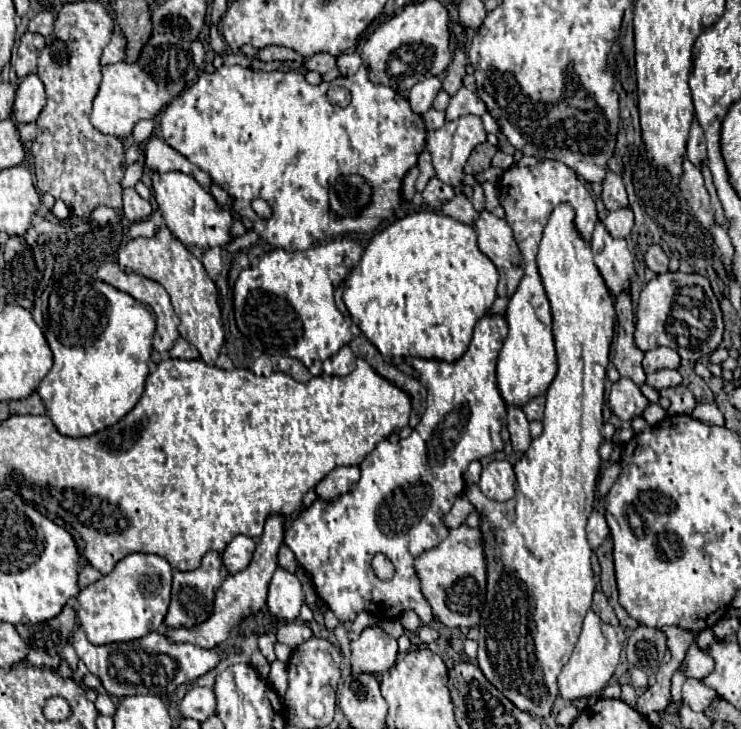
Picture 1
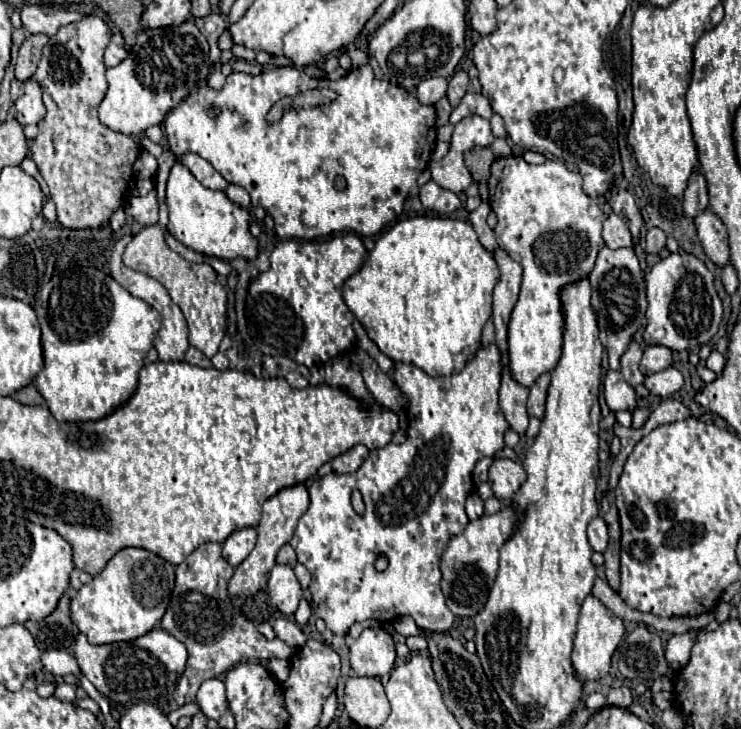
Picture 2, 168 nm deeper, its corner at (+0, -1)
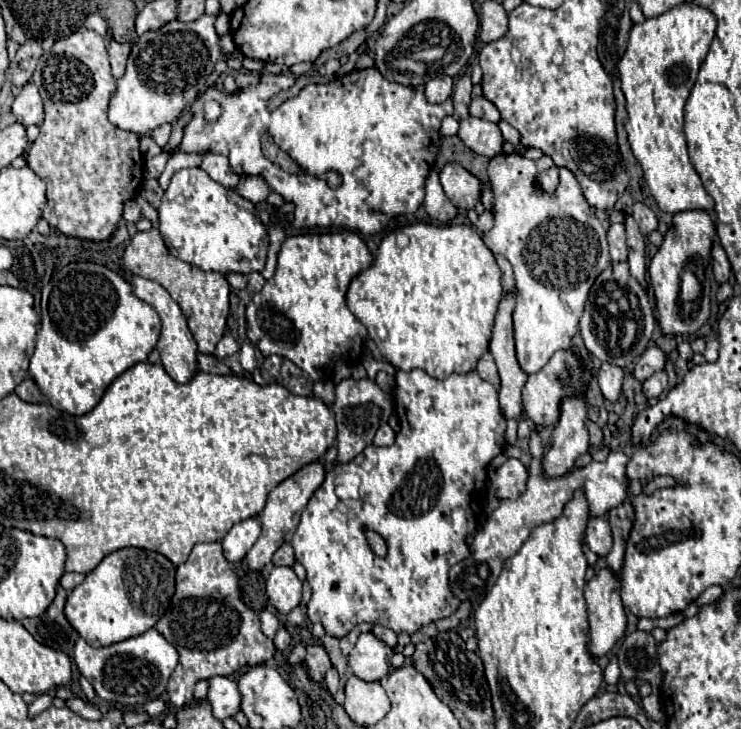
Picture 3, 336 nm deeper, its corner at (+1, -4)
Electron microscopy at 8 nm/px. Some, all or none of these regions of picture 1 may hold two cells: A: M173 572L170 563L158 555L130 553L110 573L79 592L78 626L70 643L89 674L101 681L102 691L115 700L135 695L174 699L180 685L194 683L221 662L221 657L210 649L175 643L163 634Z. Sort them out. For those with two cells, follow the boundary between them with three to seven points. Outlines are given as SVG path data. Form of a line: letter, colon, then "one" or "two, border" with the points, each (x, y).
A: two, border (78, 626), (83, 628), (85, 636), (95, 644), (129, 641), (153, 630), (161, 631)

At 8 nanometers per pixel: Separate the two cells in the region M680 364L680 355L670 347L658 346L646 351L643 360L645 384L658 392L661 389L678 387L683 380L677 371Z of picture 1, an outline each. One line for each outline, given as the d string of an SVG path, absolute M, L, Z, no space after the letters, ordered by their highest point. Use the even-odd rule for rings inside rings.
M658 346L646 351L643 360L645 374L661 369L677 369L680 364L681 358L678 352L666 346Z
M661 369L653 373L647 373L645 384L660 392L661 389L678 387L682 383L682 380L683 378L677 369Z

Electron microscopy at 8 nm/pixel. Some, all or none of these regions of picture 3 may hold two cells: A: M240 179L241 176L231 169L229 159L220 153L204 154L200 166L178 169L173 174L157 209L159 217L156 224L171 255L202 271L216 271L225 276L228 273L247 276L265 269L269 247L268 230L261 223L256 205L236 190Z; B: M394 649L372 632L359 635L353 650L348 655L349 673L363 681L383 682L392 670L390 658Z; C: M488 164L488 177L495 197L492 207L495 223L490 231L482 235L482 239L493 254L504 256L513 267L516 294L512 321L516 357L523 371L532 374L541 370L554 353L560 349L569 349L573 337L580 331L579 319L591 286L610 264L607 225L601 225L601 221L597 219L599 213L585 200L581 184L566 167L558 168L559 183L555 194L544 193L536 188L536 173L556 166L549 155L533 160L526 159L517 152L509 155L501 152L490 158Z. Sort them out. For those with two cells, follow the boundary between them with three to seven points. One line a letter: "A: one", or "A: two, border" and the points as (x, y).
A: two, border (199, 166), (217, 182), (235, 189)
B: one
C: one

